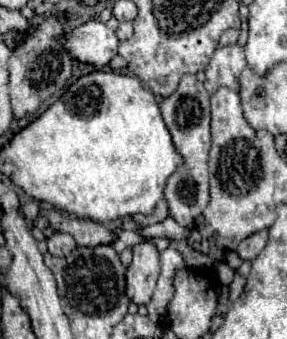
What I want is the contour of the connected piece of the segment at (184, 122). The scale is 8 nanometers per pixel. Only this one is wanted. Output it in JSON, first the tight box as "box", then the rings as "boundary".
{"box":[160,76,210,228],"boundary":[[[182,76],[178,88],[164,98],[160,104],[162,118],[170,130],[172,142],[182,156],[182,164],[174,170],[174,174],[166,180],[164,196],[168,202],[170,216],[180,224],[190,228],[194,220],[204,212],[210,202],[208,194],[208,150],[210,150],[210,94],[204,90],[202,82],[196,76]]]}

